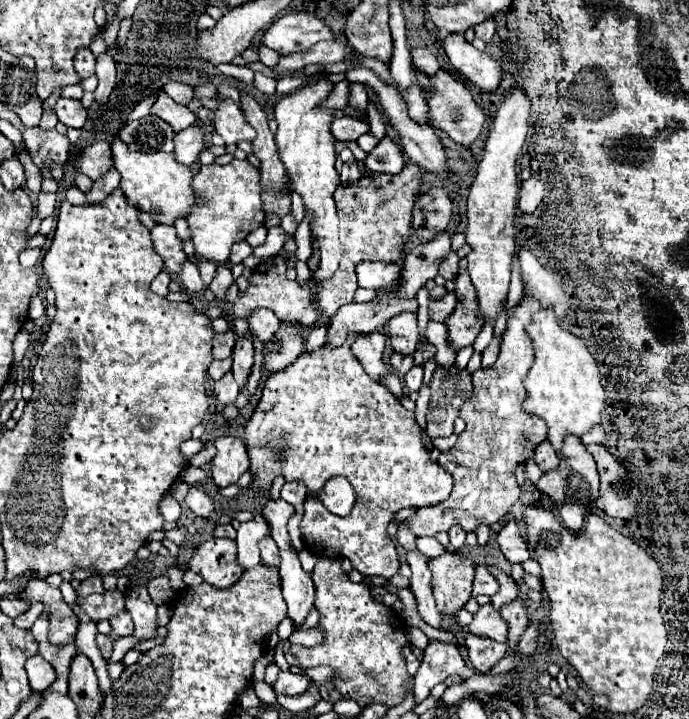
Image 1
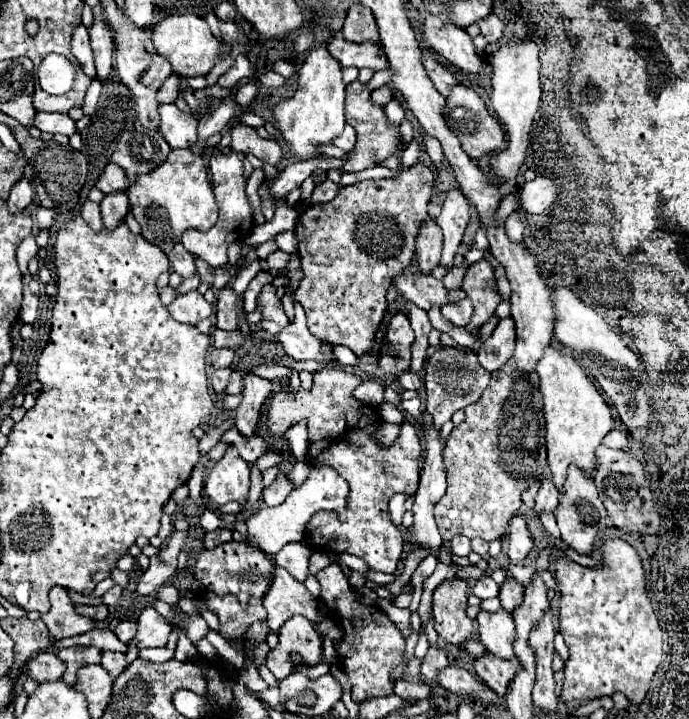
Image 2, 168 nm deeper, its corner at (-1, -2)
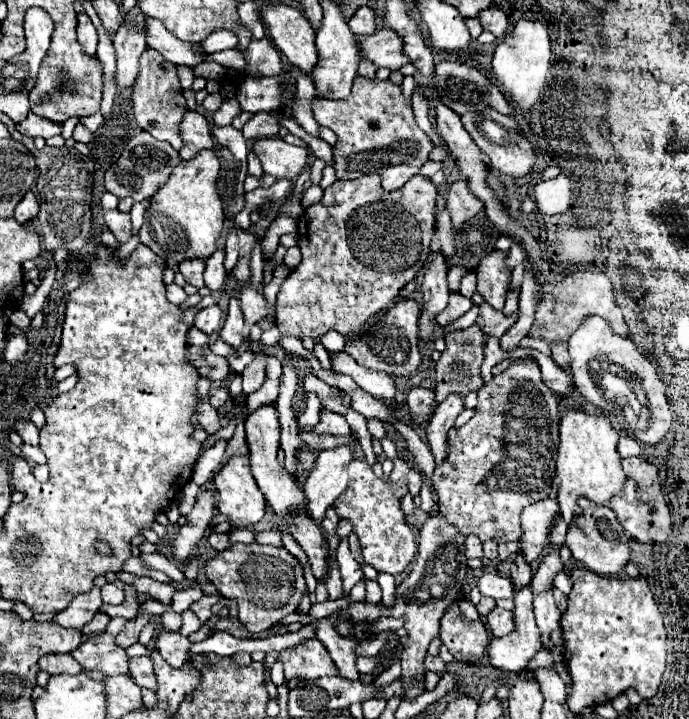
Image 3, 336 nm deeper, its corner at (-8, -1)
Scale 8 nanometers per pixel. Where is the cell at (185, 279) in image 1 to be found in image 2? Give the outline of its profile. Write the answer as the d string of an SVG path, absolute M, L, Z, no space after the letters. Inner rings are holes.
M189 291L185 295L179 295L171 303L169 311L177 321L197 325L201 319L211 315L211 305L203 299L203 295L199 291Z

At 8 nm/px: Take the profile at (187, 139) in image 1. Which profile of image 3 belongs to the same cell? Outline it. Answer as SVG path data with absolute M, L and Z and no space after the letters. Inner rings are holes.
M278 76L270 78L248 78L238 88L238 102L240 108L246 112L262 112L262 110L276 110L282 104L282 86Z

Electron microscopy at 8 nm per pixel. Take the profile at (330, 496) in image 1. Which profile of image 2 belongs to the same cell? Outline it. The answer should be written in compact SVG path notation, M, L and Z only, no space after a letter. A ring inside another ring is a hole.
M325 465L321 469L311 469L305 483L301 487L293 489L283 505L263 507L261 511L253 513L245 521L247 523L245 543L263 551L265 555L275 555L285 543L301 541L305 537L305 527L307 527L307 521L311 519L313 513L325 509L325 511L335 511L339 515L345 515L347 499L349 499L349 483L337 471L333 471Z

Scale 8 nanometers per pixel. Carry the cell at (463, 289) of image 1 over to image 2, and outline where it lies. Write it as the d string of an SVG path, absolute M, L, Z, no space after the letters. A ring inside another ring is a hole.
M481 259L481 261L473 263L465 273L461 289L473 301L471 321L465 325L465 329L469 333L473 333L489 321L489 317L495 313L495 307L501 301L501 297L497 293L491 263L487 259Z

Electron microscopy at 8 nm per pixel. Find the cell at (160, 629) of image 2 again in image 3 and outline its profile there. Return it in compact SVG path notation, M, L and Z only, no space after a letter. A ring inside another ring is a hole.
M160 628L156 648L172 668L182 668L190 660L190 640L178 632L166 632L164 628Z

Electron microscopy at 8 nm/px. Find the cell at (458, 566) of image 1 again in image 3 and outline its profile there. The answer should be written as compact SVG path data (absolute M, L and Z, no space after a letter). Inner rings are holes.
M458 600L442 618L440 638L450 654L464 664L476 664L488 646L488 632L474 604Z

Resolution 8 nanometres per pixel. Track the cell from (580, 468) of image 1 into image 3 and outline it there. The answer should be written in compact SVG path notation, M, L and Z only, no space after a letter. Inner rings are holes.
M580 500L582 506L582 514L576 516L576 528L570 528L566 534L566 546L570 548L572 556L582 562L588 570L596 572L596 574L610 574L616 576L624 570L624 566L630 562L630 542L632 538L628 536L626 540L626 532L622 528L622 524L618 522L618 518L614 516L614 512L606 506L606 508L592 508L592 504L588 504L588 500Z

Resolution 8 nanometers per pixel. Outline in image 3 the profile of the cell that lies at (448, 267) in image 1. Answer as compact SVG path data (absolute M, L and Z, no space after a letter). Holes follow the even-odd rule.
M466 272L462 278L462 286L460 286L460 294L466 298L472 298L472 294L476 292L476 274L474 272Z

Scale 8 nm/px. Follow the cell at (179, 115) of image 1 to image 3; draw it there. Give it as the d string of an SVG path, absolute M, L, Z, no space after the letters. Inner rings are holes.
M186 112L184 124L180 124L182 136L184 136L184 148L180 150L182 160L192 160L200 154L200 150L216 150L214 140L210 136L208 122L198 112Z

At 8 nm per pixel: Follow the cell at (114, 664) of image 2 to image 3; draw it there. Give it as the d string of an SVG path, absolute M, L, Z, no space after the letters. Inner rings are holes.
M140 656L140 658L130 658L130 672L132 680L138 684L138 686L144 686L152 692L156 692L156 674L154 674L154 668L152 668L152 660L150 656Z

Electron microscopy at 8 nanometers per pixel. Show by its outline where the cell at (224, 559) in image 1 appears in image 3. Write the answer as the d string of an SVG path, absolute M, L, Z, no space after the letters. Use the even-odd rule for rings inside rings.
M258 542L234 544L208 560L206 578L220 590L224 598L238 602L238 620L252 634L268 630L284 616L296 612L302 596L306 594L304 566L298 562L298 558L292 556L286 548Z

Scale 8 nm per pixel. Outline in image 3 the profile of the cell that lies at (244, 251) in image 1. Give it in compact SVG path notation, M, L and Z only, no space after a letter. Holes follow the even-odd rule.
M232 228L226 236L226 246L224 246L224 252L226 252L226 272L232 272L232 268L236 266L236 260L238 260L238 234L236 234L236 228Z

